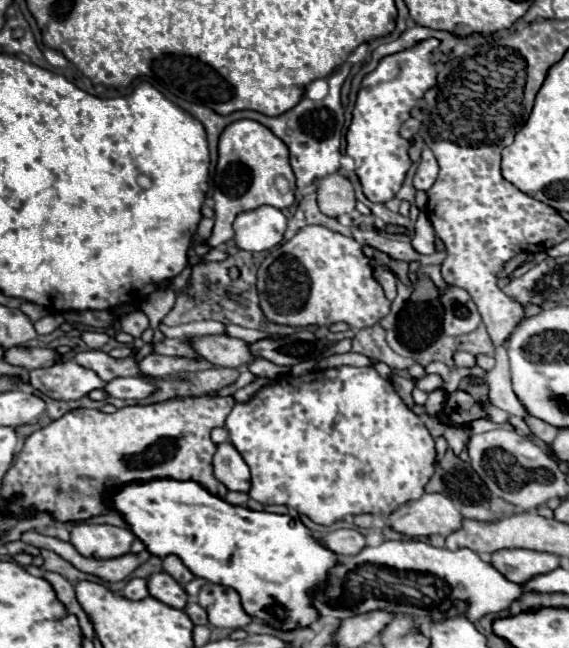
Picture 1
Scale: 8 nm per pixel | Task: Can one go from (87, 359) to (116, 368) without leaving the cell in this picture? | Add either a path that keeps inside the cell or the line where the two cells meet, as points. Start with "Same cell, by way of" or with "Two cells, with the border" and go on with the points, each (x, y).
Same cell, by way of (102, 359)

